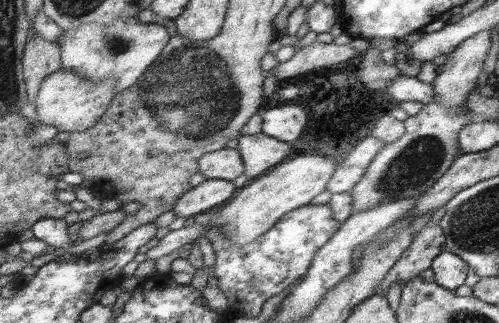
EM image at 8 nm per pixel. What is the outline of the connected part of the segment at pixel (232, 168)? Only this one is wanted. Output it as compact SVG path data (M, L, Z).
M224 148L204 154L199 159L199 171L206 180L221 179L233 182L236 177L246 173L246 164L237 149Z

